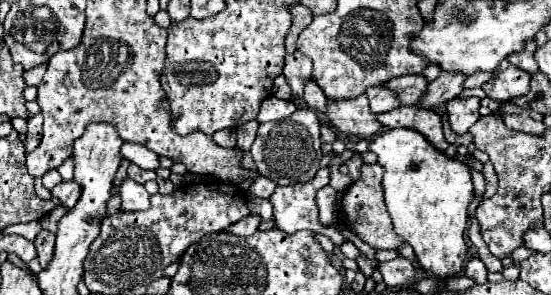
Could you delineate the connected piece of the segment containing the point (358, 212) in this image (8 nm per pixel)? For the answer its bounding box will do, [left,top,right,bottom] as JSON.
[338,164,404,250]

